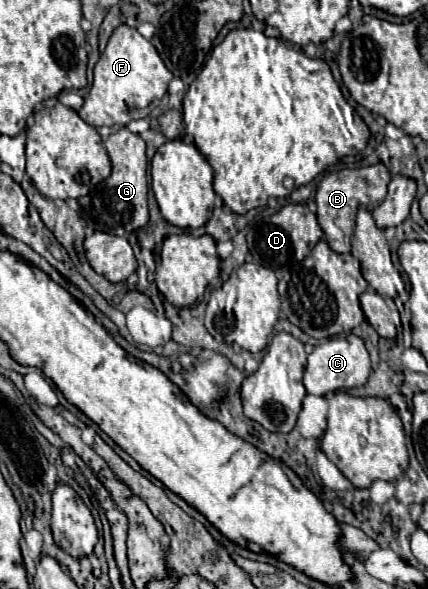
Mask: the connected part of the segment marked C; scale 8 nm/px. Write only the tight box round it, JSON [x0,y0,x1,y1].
[303,335,371,395]

